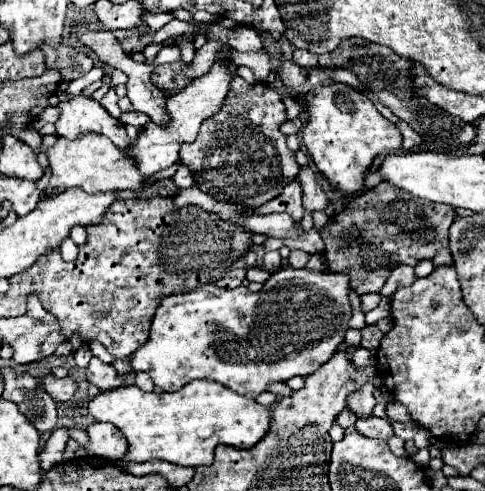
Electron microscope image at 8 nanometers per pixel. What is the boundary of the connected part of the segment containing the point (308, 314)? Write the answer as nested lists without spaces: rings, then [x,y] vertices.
[[[279,268],[277,272],[271,274],[271,278],[265,282],[265,288],[259,290],[259,292],[251,292],[247,286],[239,286],[239,288],[233,288],[233,290],[223,290],[223,288],[211,284],[211,282],[205,282],[195,290],[171,294],[171,296],[165,296],[161,300],[161,304],[157,306],[155,316],[153,316],[149,340],[147,340],[145,346],[141,346],[131,356],[131,366],[133,366],[135,372],[147,372],[153,378],[153,382],[157,386],[161,386],[163,390],[175,392],[175,390],[183,388],[185,384],[189,384],[191,380],[205,378],[205,380],[221,382],[237,394],[257,398],[261,392],[267,392],[267,386],[271,382],[287,382],[293,376],[303,376],[305,378],[305,376],[313,374],[321,364],[325,364],[329,360],[329,356],[333,356],[333,352],[345,340],[345,332],[349,330],[349,318],[353,314],[353,308],[351,308],[351,302],[349,302],[349,290],[351,290],[351,286],[349,286],[349,276],[347,274],[343,274],[343,272],[315,272],[315,270],[307,270],[307,268],[301,268],[301,270],[297,270],[297,268]]]

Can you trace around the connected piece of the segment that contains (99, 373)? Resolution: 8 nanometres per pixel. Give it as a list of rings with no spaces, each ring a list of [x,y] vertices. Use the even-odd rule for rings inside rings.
[[[95,356],[91,358],[91,362],[87,366],[87,380],[91,384],[95,384],[99,390],[113,390],[113,388],[125,386],[125,382],[117,374],[117,370],[111,364],[103,364]]]

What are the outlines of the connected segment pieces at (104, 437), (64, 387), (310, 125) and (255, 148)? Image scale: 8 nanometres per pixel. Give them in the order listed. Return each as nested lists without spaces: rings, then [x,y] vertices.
[[[93,424],[87,428],[89,444],[85,446],[89,456],[97,456],[109,462],[119,462],[125,456],[127,440],[113,424]]]
[[[49,374],[41,382],[43,382],[45,390],[49,392],[49,396],[53,396],[53,400],[57,400],[57,402],[71,400],[73,394],[75,394],[75,390],[77,390],[77,382],[75,382],[73,376],[67,376],[67,378],[59,380],[59,378],[55,378],[55,376]]]
[[[335,82],[329,86],[317,86],[309,96],[305,96],[305,100],[309,120],[303,126],[303,144],[317,170],[335,190],[345,192],[347,196],[365,192],[365,174],[373,160],[377,156],[397,154],[403,144],[401,132],[379,114],[367,94],[347,84]]]
[[[241,76],[233,78],[233,88],[229,92],[229,100],[221,106],[217,116],[211,116],[201,124],[199,136],[193,144],[181,148],[181,164],[185,164],[195,178],[197,188],[205,188],[205,192],[213,192],[217,200],[233,200],[235,204],[245,204],[247,208],[259,208],[265,202],[277,198],[283,188],[297,178],[297,160],[295,154],[287,148],[287,136],[281,134],[279,126],[287,120],[285,106],[277,90],[269,88],[267,84],[247,84]]]

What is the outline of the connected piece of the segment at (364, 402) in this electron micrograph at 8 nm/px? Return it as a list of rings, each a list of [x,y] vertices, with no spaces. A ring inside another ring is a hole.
[[[369,382],[369,384],[363,384],[363,388],[359,388],[357,392],[353,392],[353,396],[349,396],[347,406],[349,406],[349,410],[355,412],[359,418],[369,418],[369,416],[371,416],[373,408],[375,408],[373,390],[375,390],[375,386]]]

